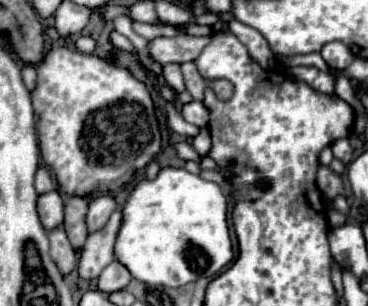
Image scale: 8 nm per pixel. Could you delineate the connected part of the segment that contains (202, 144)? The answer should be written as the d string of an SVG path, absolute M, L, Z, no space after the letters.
M202 127L200 133L192 139L192 147L194 147L196 153L200 153L200 155L206 155L206 153L208 153L208 149L210 149L210 133L208 133L206 127Z

